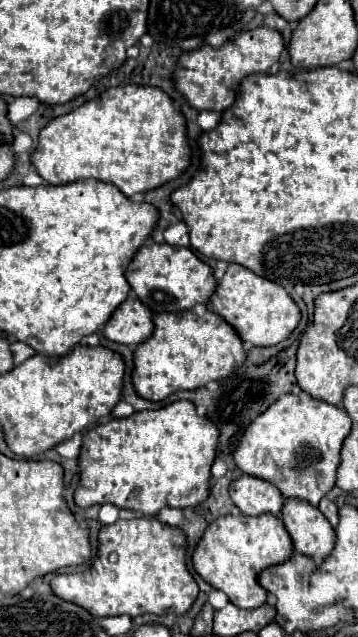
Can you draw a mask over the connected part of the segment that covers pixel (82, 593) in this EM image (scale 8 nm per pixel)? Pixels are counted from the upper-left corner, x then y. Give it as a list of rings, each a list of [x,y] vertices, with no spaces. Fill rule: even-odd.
[[[134,517],[122,519],[112,525],[102,525],[98,531],[98,553],[92,567],[84,573],[62,573],[50,581],[52,591],[56,597],[64,601],[72,601],[88,609],[94,617],[108,617],[108,615],[144,615],[144,613],[186,613],[194,599],[198,597],[198,585],[190,571],[186,569],[186,537],[178,527],[170,527],[160,523],[156,517]]]

